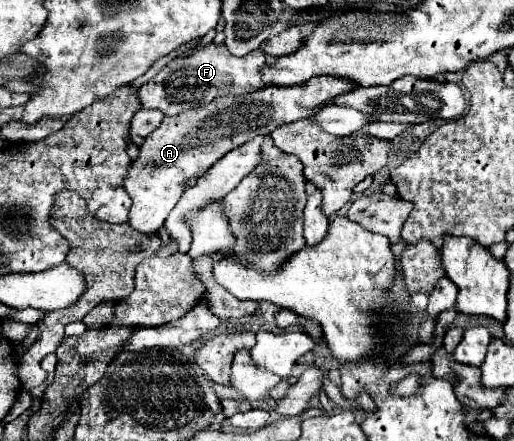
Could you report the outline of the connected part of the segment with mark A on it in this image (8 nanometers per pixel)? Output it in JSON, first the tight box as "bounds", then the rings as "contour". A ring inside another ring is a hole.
{"bounds":[123,76,353,234],"contour":[[[313,76],[309,82],[299,86],[269,86],[245,96],[227,94],[177,116],[165,116],[163,124],[145,138],[137,160],[133,160],[123,180],[123,186],[133,200],[127,224],[141,234],[157,232],[169,212],[177,206],[185,188],[197,182],[205,170],[209,170],[209,166],[229,150],[253,140],[255,136],[269,136],[281,124],[309,118],[317,106],[331,104],[337,94],[349,90],[353,90],[353,86],[343,78]]]}

